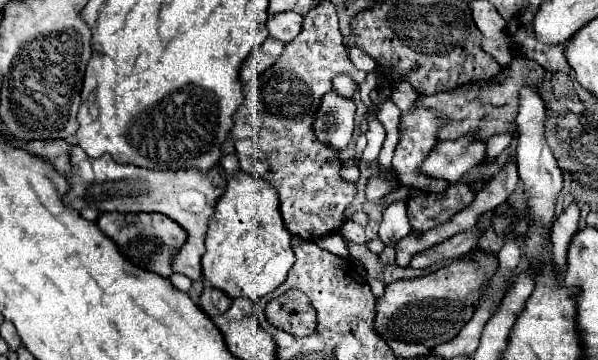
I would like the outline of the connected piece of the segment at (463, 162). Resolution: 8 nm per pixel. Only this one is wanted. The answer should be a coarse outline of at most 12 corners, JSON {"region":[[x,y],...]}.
{"region":[[439,142],[419,172],[453,184],[481,164],[485,144]]}

